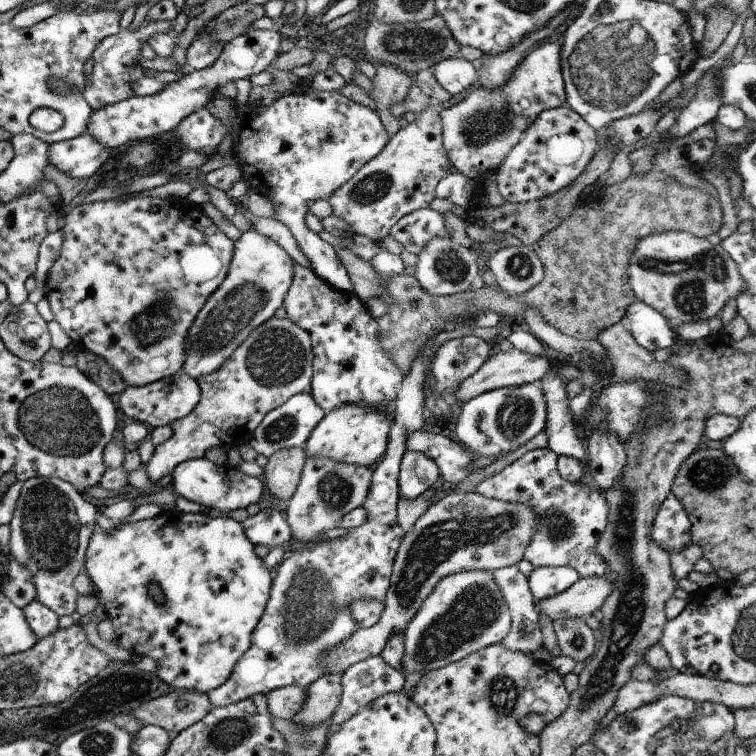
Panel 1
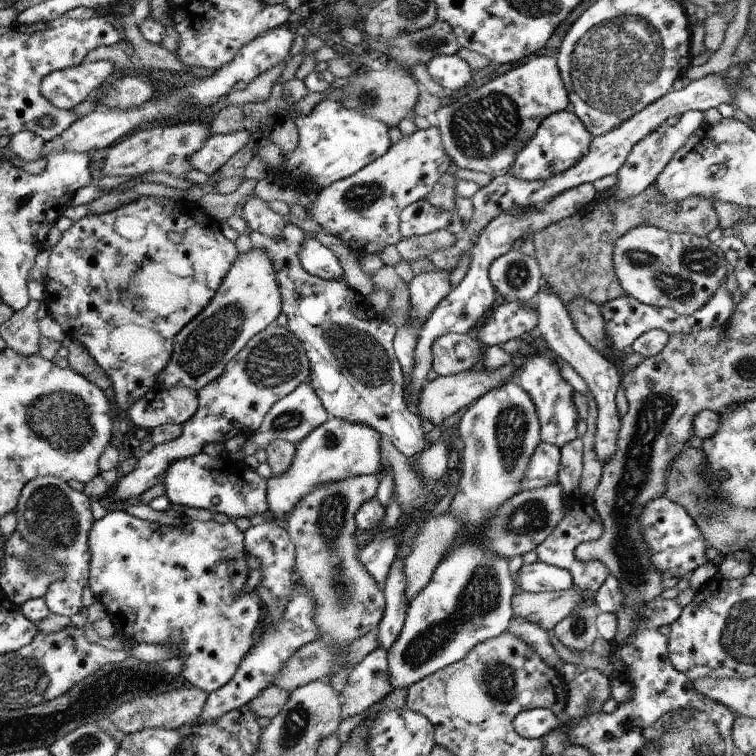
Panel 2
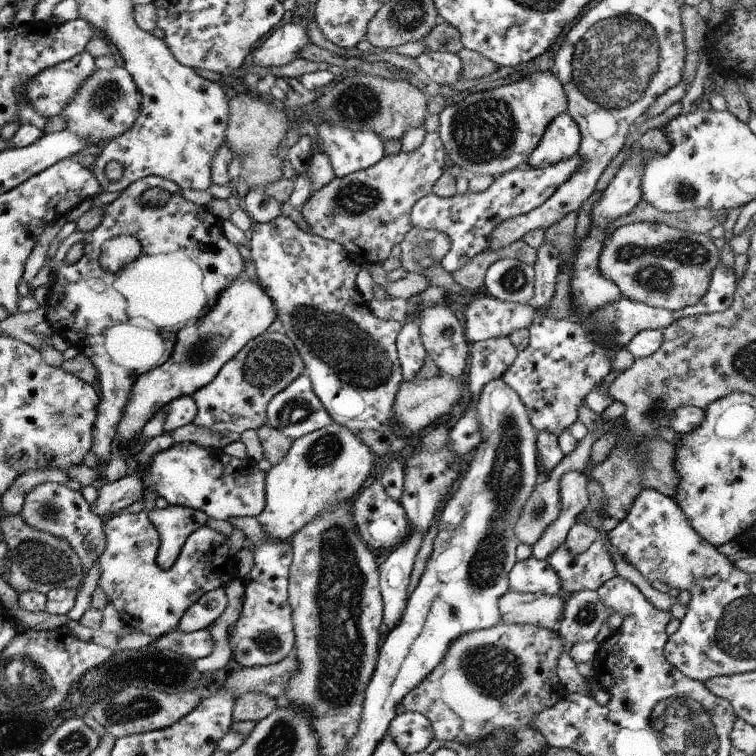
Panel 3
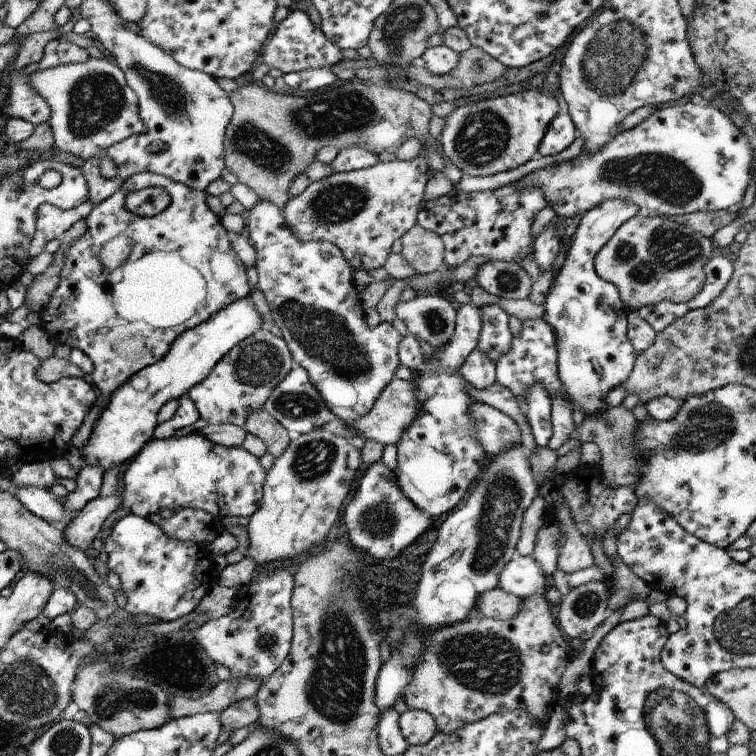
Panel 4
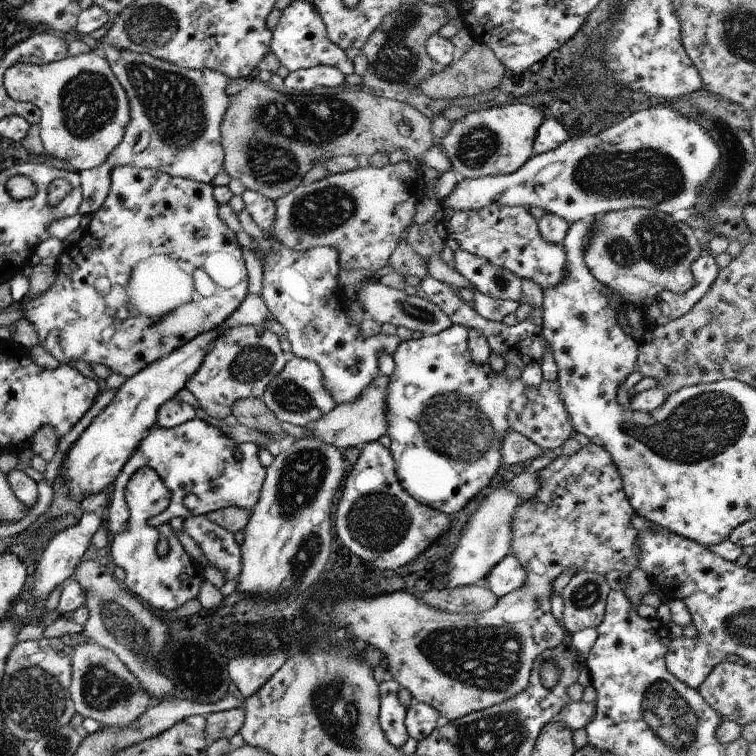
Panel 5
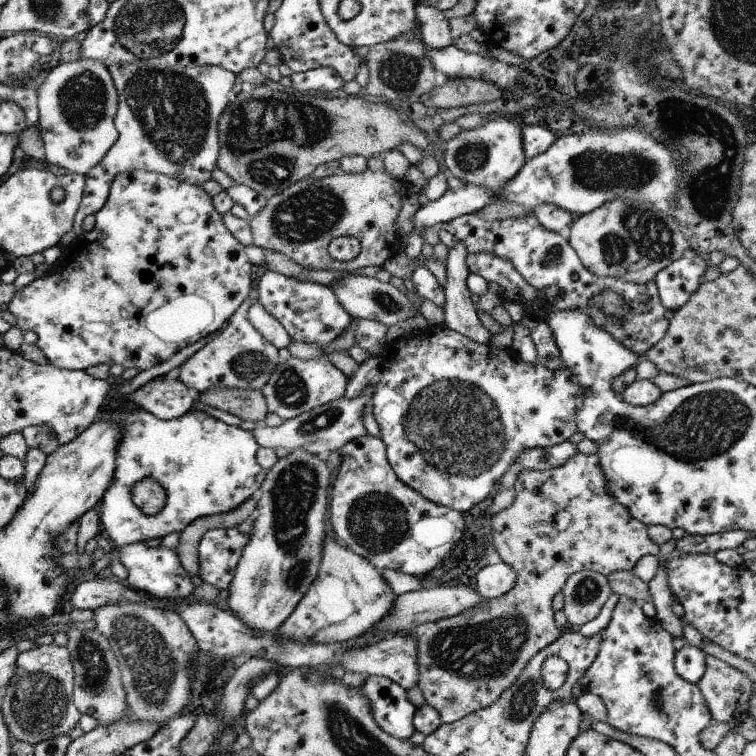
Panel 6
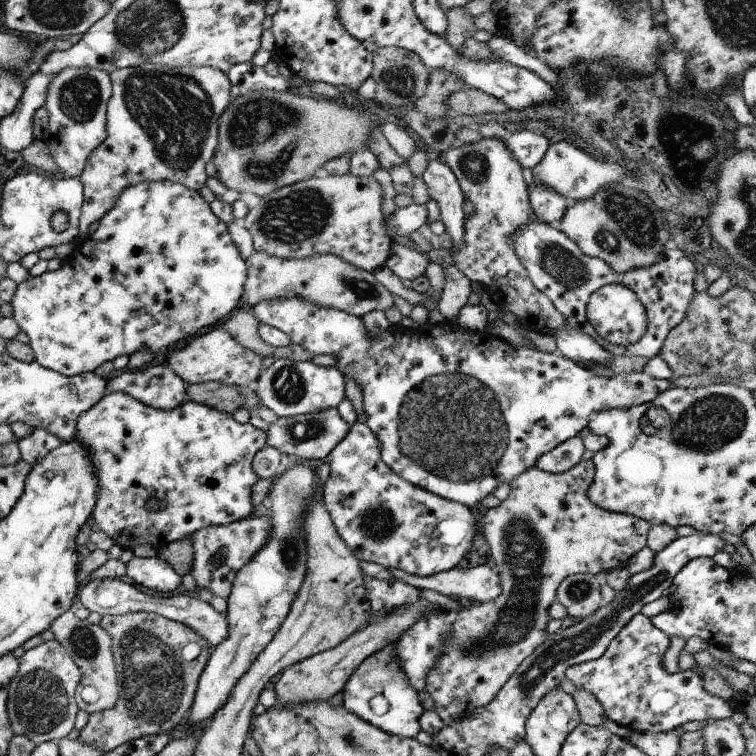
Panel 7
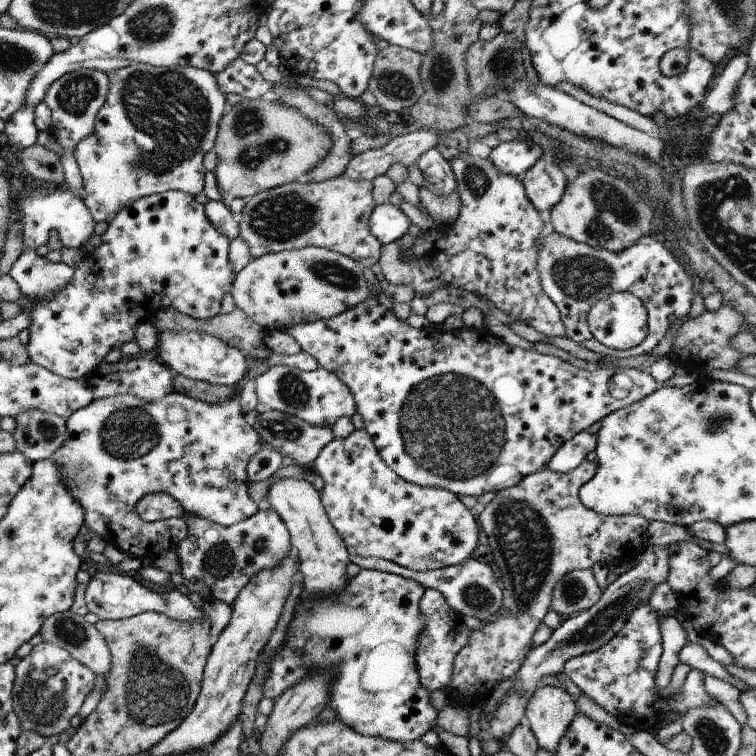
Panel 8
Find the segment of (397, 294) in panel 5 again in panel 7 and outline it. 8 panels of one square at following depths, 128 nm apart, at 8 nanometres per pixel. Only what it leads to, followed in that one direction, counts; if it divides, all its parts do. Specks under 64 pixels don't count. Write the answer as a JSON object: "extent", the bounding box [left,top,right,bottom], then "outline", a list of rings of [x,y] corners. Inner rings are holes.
{"extent":[244,251,394,316],"outline":[[[254,251],[252,255],[245,260],[247,262],[247,282],[244,289],[244,304],[246,310],[255,310],[256,306],[265,302],[275,301],[276,298],[303,298],[316,306],[325,306],[341,310],[352,314],[352,316],[364,316],[372,310],[390,310],[394,306],[394,296],[390,290],[382,283],[378,282],[374,274],[366,270],[362,270],[348,262],[344,262],[339,255],[328,254],[312,254],[308,258],[280,258],[266,252]]]}

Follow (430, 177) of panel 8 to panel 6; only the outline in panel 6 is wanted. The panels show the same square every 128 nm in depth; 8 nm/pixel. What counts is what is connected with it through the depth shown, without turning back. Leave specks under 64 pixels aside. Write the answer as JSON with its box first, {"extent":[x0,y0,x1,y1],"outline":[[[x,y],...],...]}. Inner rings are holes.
{"extent":[444,238,491,344],"outline":[[[454,238],[454,246],[449,248],[449,256],[446,262],[447,280],[444,289],[444,324],[472,338],[479,344],[490,342],[491,334],[482,326],[482,321],[478,318],[475,310],[476,304],[470,299],[470,291],[466,286],[469,268],[466,257],[468,250],[466,246]]]}

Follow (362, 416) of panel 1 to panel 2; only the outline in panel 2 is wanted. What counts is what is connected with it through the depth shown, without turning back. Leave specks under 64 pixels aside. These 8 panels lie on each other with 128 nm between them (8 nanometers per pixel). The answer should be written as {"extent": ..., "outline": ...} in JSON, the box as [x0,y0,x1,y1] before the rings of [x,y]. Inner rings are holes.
{"extent":[267,417,385,524],"outline":[[[330,417],[323,425],[296,446],[291,468],[280,476],[267,479],[267,503],[275,521],[283,524],[295,512],[300,502],[312,490],[328,482],[343,481],[350,476],[374,475],[385,464],[380,449],[381,434],[371,426],[356,424]]]}

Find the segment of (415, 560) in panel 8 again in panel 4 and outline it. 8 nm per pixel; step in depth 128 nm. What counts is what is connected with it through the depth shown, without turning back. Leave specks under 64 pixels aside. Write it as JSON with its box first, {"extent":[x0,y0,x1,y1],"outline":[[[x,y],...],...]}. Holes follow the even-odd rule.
{"extent":[340,460,433,560],"outline":[[[383,460],[370,464],[356,489],[352,500],[344,509],[340,529],[346,532],[350,544],[369,560],[398,558],[426,530],[433,528],[432,518],[404,496],[394,478],[394,471],[388,469]]]}

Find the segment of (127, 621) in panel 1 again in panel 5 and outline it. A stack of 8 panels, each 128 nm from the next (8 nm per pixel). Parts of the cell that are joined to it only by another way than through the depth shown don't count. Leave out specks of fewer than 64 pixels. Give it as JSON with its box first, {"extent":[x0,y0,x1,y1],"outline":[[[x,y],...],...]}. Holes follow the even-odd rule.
{"extent":[109,468,205,612],"outline":[[[140,468],[126,484],[124,497],[130,511],[127,527],[124,534],[111,536],[109,543],[113,562],[126,572],[123,587],[156,612],[172,612],[192,598],[197,598],[205,580],[204,566],[186,553],[176,536],[168,538],[166,555],[159,556],[157,553],[160,534],[148,520],[163,513],[171,502],[170,490],[164,486],[162,478],[152,468]]]}

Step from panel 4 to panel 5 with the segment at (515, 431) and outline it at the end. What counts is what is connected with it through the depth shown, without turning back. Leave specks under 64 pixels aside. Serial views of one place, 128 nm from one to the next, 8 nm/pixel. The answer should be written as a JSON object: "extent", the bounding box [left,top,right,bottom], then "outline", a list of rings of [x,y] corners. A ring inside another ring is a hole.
{"extent":[500,430,550,465],"outline":[[[510,430],[506,434],[506,438],[504,438],[502,446],[500,446],[502,463],[508,465],[527,465],[541,455],[546,455],[549,451],[550,449],[540,448],[532,440],[528,440],[526,436],[520,434],[520,432],[514,432],[514,430]]]}

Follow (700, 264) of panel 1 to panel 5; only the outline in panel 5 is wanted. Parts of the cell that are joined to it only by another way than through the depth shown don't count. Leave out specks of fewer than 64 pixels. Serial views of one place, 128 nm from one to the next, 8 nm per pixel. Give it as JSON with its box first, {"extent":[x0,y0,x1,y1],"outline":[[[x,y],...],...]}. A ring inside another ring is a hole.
{"extent":[584,207,706,304],"outline":[[[642,207],[615,210],[598,216],[595,221],[592,221],[594,228],[588,238],[588,246],[584,250],[584,262],[590,274],[598,282],[610,286],[611,290],[620,294],[630,304],[649,303],[662,290],[670,290],[676,294],[684,294],[686,290],[690,290],[694,286],[694,275],[690,266],[706,249],[699,233],[690,228],[686,222],[672,222],[672,216],[668,218],[668,222],[664,220],[666,220],[665,213],[658,212],[654,208]]]}

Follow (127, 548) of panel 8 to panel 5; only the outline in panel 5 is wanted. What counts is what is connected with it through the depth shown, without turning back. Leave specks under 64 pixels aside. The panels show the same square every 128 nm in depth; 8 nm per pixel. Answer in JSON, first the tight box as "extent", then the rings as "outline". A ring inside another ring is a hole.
{"extent":[103,416,267,537],"outline":[[[198,416],[174,428],[164,428],[156,423],[108,490],[110,497],[103,516],[103,526],[110,537],[124,534],[130,517],[128,504],[124,499],[126,484],[132,475],[143,467],[152,468],[162,478],[164,486],[170,490],[171,502],[167,509],[148,520],[156,528],[168,524],[175,517],[186,520],[228,507],[254,508],[262,496],[263,482],[267,476],[267,468],[262,466],[259,459],[257,443],[240,444],[234,438],[228,438],[223,428],[212,426]],[[188,494],[194,494],[198,498],[196,508],[187,508],[184,505],[184,498]]]}

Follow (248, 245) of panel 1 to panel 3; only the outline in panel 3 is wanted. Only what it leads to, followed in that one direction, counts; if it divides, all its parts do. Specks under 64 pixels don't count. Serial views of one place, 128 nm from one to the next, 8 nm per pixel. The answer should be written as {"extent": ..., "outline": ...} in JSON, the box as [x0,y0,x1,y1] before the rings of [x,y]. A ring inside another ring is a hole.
{"extent":[116,274,277,443],"outline":[[[246,274],[237,277],[227,289],[220,294],[216,306],[206,317],[190,323],[177,335],[175,353],[164,365],[158,366],[136,382],[131,404],[127,413],[119,423],[116,436],[122,443],[140,435],[145,423],[164,405],[176,398],[195,394],[204,386],[211,384],[219,375],[220,370],[232,358],[235,358],[246,344],[267,332],[271,324],[277,320],[275,304],[271,296],[263,290],[260,280],[250,280]]]}

